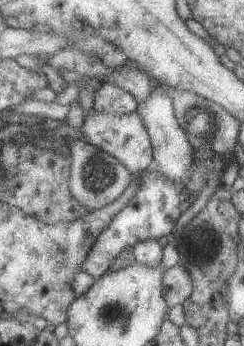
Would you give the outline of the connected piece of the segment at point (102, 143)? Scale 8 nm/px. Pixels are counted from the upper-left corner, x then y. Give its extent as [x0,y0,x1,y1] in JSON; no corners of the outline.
[79,108,154,176]

